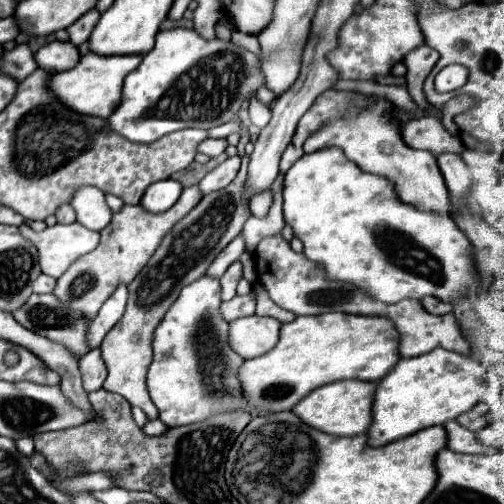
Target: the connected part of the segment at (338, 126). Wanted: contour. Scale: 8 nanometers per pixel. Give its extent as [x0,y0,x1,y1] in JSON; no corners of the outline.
[303,98,457,218]

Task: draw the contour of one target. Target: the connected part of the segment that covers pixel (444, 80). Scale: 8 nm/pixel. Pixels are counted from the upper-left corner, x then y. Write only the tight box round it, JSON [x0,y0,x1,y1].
[434,64,468,92]

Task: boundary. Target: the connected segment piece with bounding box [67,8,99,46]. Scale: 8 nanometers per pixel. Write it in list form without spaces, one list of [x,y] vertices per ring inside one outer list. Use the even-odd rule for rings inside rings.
[[[93,8],[93,10],[89,10],[85,16],[81,16],[75,24],[71,24],[71,26],[67,28],[69,40],[71,40],[75,46],[81,46],[83,42],[87,42],[87,38],[91,36],[91,30],[95,28],[95,22],[99,22],[99,12]]]

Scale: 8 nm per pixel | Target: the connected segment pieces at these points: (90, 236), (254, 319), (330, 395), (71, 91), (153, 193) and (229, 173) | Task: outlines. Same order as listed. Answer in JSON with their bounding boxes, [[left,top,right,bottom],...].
[[21,222,99,278],[229,316,281,360],[293,380,375,436],[51,54,143,118],[141,180,183,212],[197,156,241,196]]

